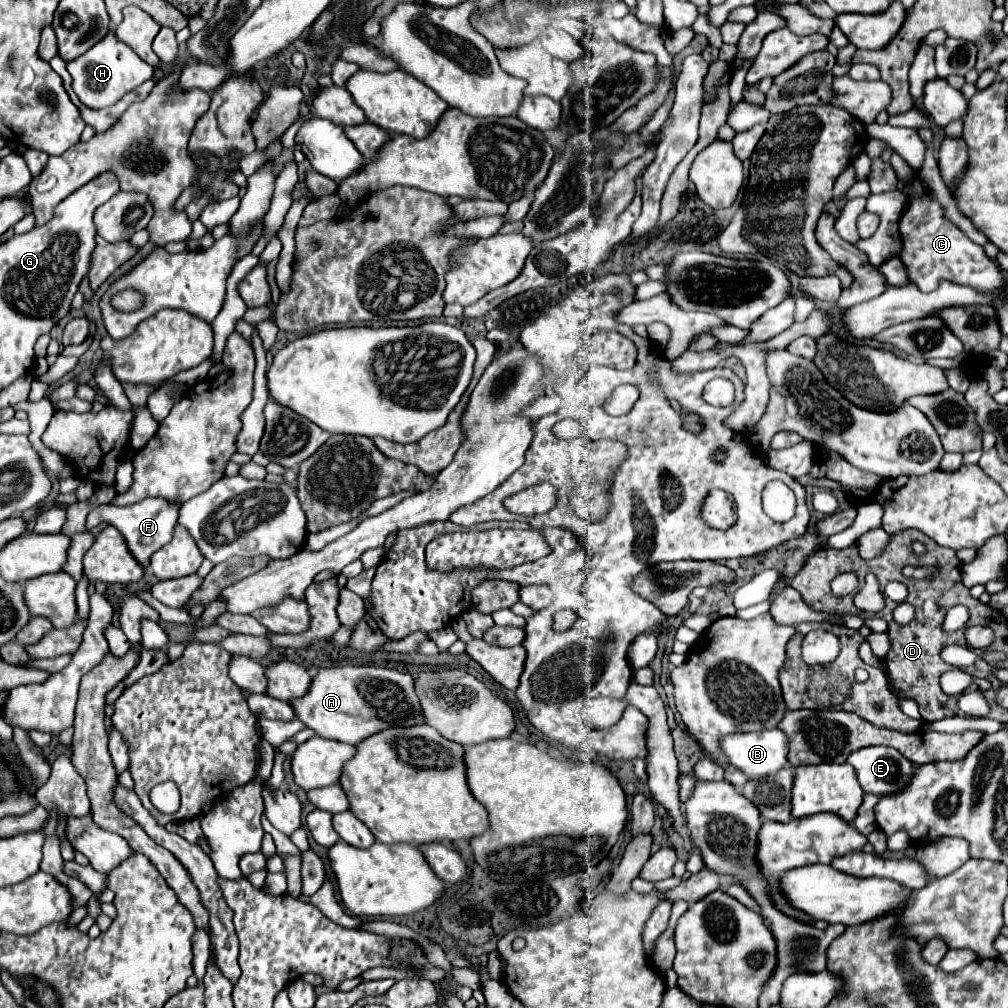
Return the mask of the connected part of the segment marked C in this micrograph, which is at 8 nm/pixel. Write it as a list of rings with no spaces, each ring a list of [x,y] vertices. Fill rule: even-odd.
[[[931,194],[909,200],[899,230],[903,236],[903,250],[899,256],[909,272],[909,280],[923,292],[935,290],[939,280],[951,280],[983,292],[997,292],[1003,288],[1005,276],[999,272],[999,266],[985,256],[981,246],[973,244],[957,226],[943,218],[943,210]]]

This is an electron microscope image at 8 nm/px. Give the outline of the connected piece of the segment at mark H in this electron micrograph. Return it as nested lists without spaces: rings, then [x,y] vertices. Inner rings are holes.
[[[107,32],[107,36],[99,40],[99,44],[91,46],[83,56],[69,62],[67,70],[73,78],[75,94],[89,108],[107,108],[115,104],[123,94],[153,76],[153,66],[143,62],[127,44],[119,42],[113,32]]]

